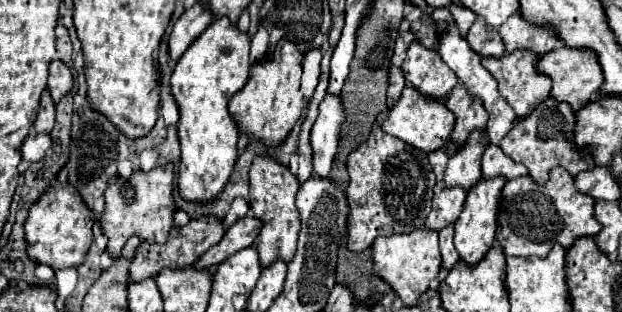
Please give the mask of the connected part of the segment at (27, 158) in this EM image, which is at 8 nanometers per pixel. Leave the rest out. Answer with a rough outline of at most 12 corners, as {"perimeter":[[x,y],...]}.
{"perimeter":[[30,132],[20,148],[24,162],[38,162],[50,148],[48,134]]}

